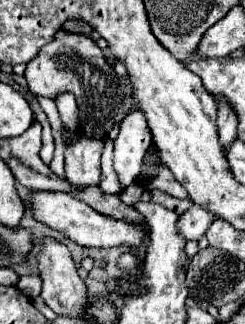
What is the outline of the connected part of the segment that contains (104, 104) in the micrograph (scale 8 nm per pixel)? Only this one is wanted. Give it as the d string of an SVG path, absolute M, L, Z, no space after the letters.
M59 30L55 34L55 40L45 44L45 48L41 48L39 54L27 64L25 80L35 96L55 100L59 94L71 92L77 98L79 106L79 132L97 140L105 140L111 128L129 112L133 112L133 108L137 108L129 76L119 78L113 66L105 60L101 48L83 34L69 34Z

